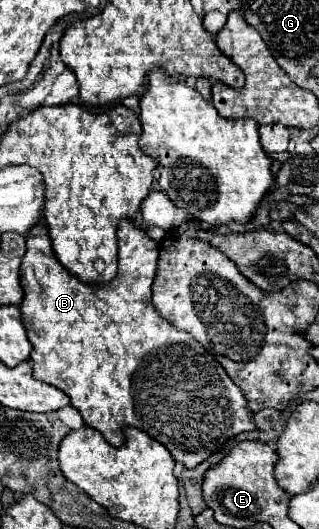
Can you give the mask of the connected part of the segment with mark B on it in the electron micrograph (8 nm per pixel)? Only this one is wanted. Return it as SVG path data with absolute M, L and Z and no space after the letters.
M123 221L119 225L117 239L119 239L119 271L117 271L117 277L107 285L87 285L87 283L81 283L77 277L73 277L57 261L57 257L55 257L55 253L51 249L51 241L49 241L45 225L39 225L37 229L33 229L29 233L29 237L27 237L27 253L25 253L23 263L21 263L21 281L23 281L23 291L25 291L25 299L21 303L21 317L23 317L23 323L27 327L27 337L29 337L31 345L33 345L33 351L31 351L33 375L39 381L49 383L49 385L65 391L71 397L71 405L81 413L85 425L97 429L105 437L105 441L109 445L113 445L113 447L125 445L125 427L137 427L137 429L145 431L147 435L151 435L153 439L157 439L161 445L165 445L177 463L183 463L187 469L195 469L199 463L207 461L213 453L223 449L223 445L227 443L229 435L257 431L257 425L253 421L253 411L247 407L247 401L245 401L241 389L233 383L233 379L227 375L227 371L221 367L221 363L215 361L215 357L201 343L191 339L187 333L173 329L155 311L155 307L151 305L151 285L153 285L153 279L155 279L155 273L157 273L157 257L159 257L157 243L151 241L143 229L135 227L133 221Z

